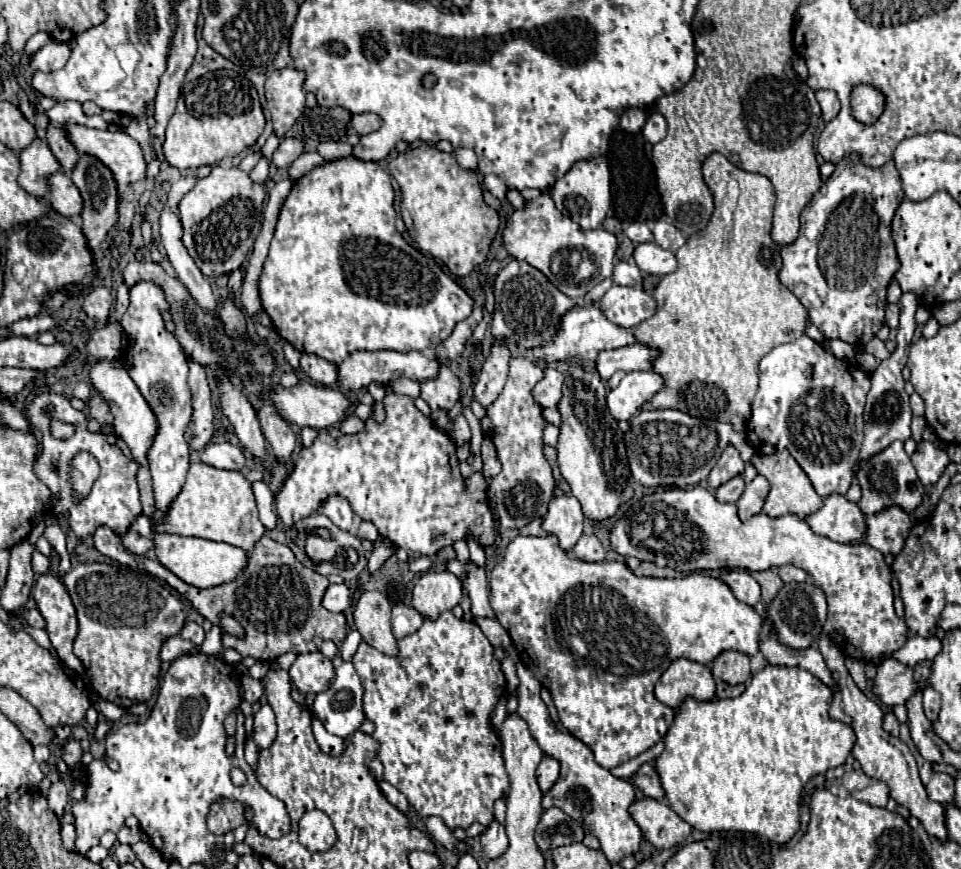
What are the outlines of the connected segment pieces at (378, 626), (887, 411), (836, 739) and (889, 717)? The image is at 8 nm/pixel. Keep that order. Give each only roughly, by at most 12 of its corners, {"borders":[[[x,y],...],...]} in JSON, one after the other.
{"borders":[[[379,591],[357,599],[361,637],[385,655],[397,655],[391,605]],[[903,293],[897,349],[871,373],[863,447],[853,467],[911,437],[901,369],[915,331],[915,293]],[[801,667],[685,699],[655,769],[699,831],[787,843],[853,729]],[[891,711],[885,713],[883,729],[899,737],[899,721]]]}

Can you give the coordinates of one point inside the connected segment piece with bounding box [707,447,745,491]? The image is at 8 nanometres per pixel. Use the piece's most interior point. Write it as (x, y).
(730, 464)

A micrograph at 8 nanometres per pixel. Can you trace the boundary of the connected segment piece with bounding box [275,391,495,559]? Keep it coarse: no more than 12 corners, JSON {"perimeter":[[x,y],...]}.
{"perimeter":[[389,391],[301,449],[283,525],[347,497],[411,559],[495,541],[485,477]]}

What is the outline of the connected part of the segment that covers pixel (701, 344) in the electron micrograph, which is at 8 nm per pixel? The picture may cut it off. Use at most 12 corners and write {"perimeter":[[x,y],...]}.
{"perimeter":[[721,153],[715,211],[635,327],[655,409],[745,431],[761,357],[805,335],[765,175]]}

